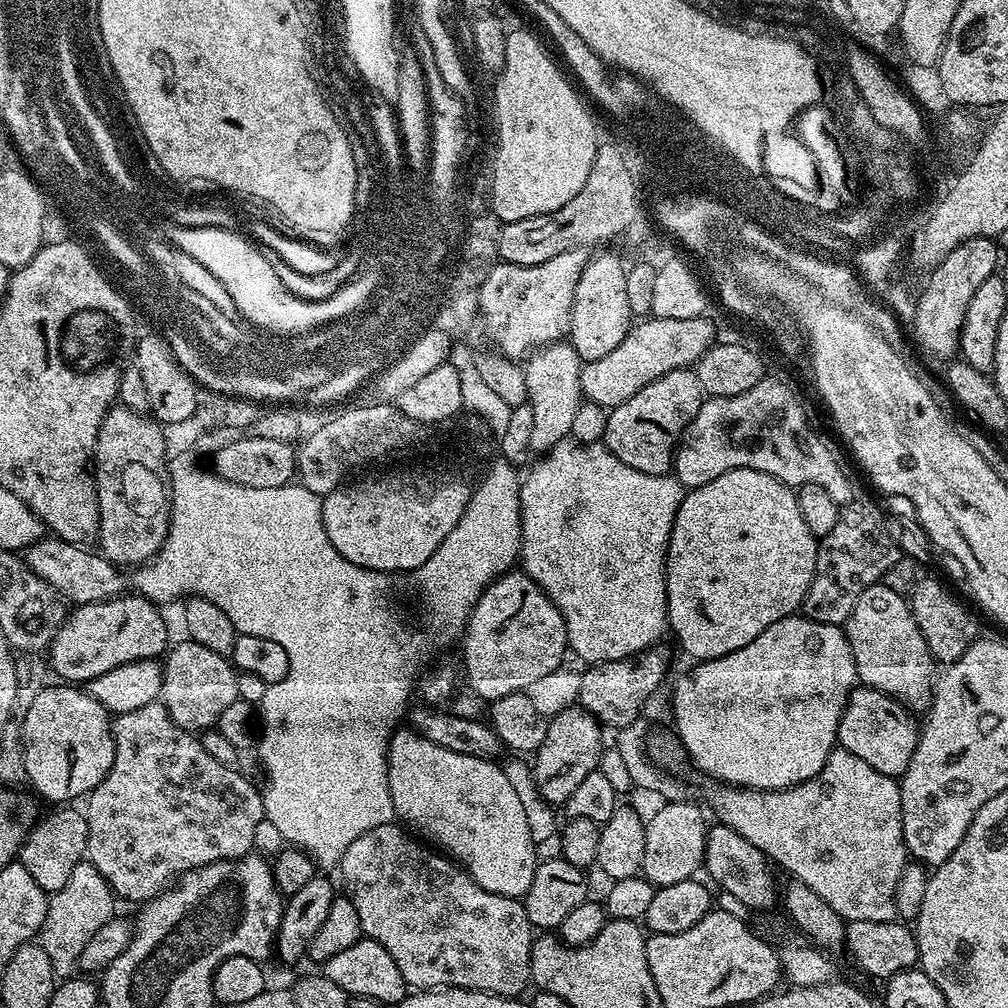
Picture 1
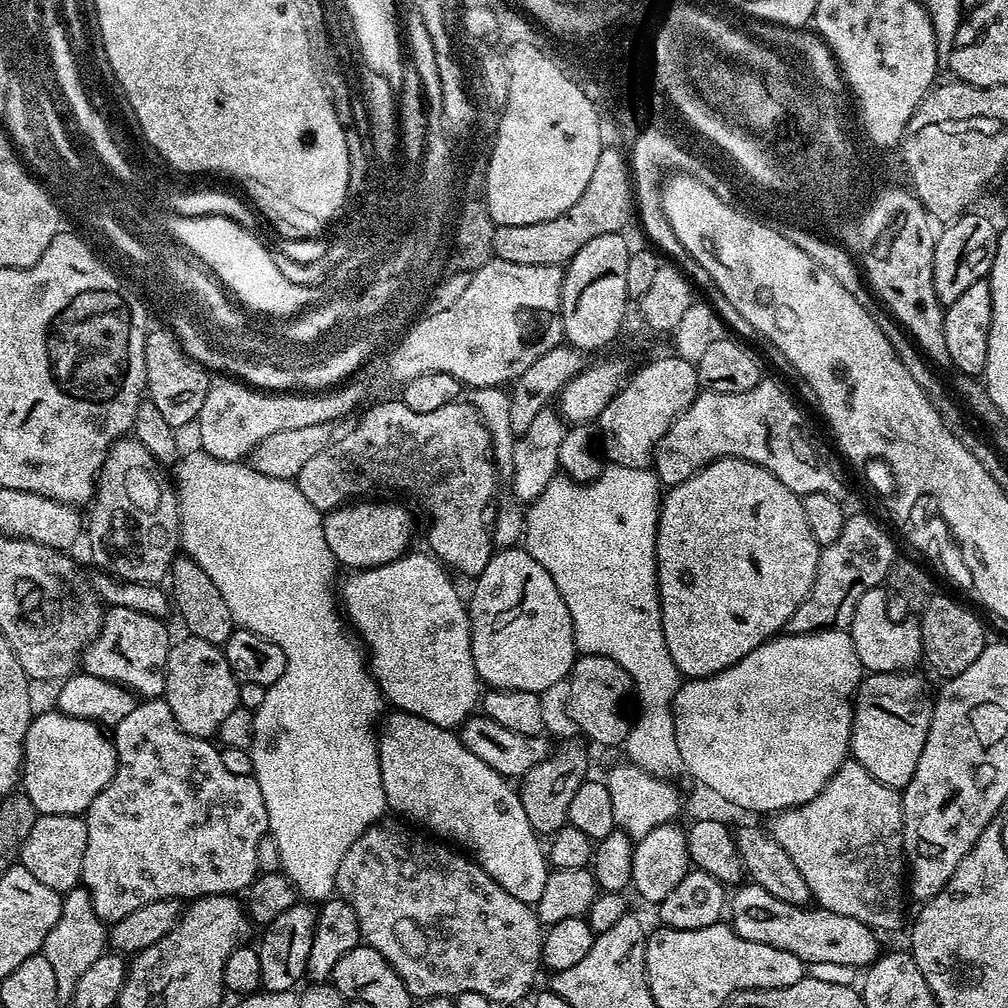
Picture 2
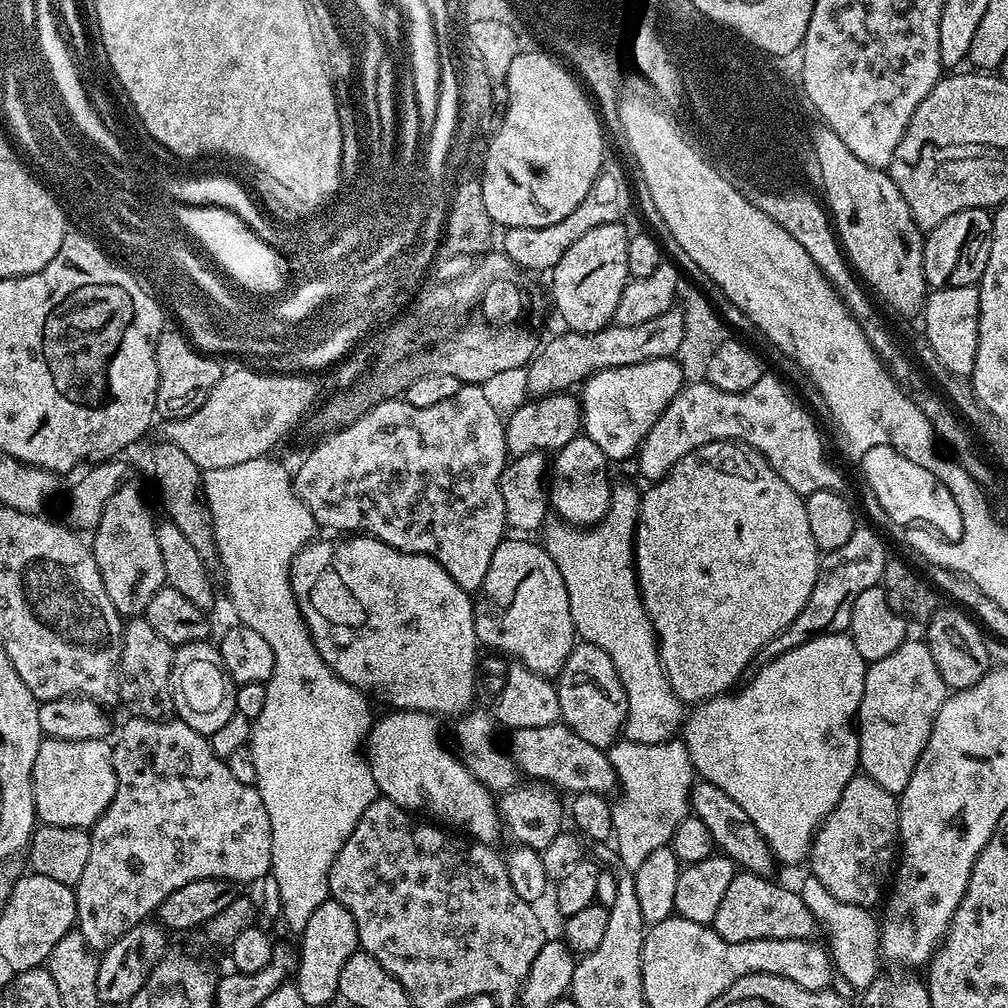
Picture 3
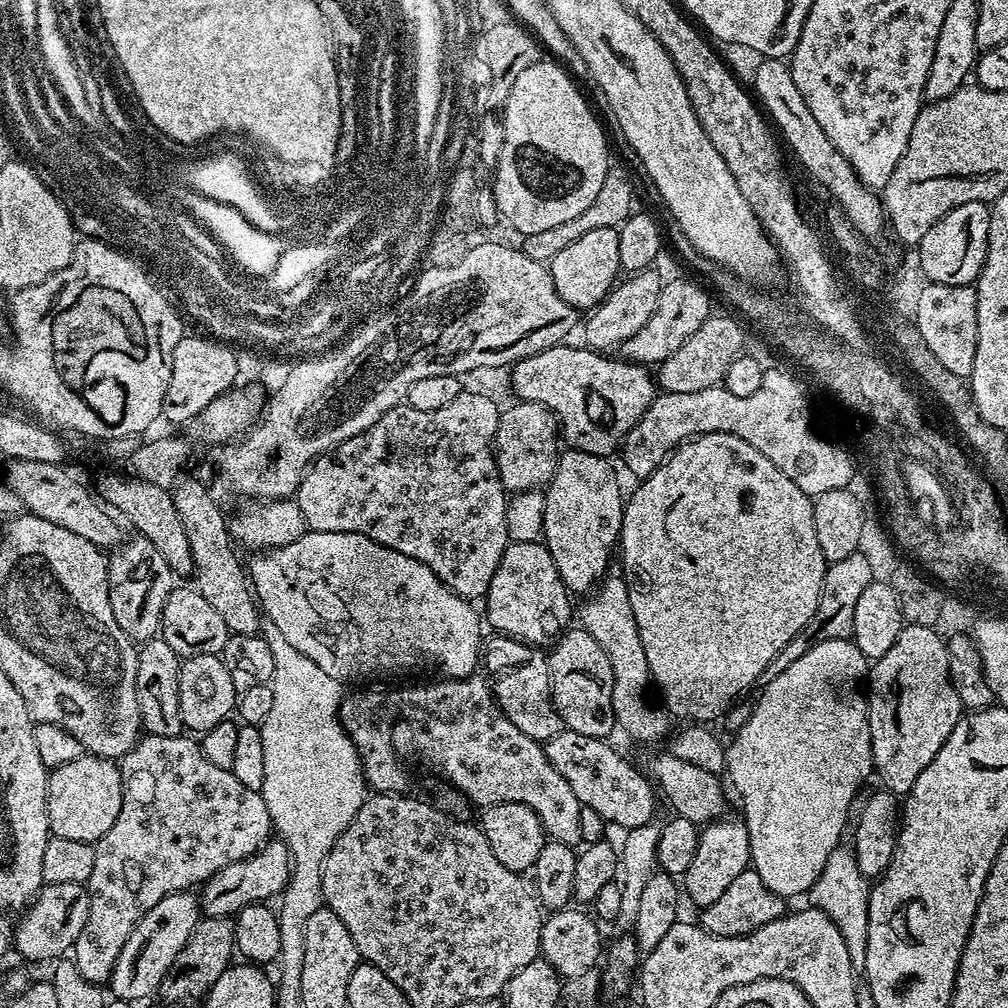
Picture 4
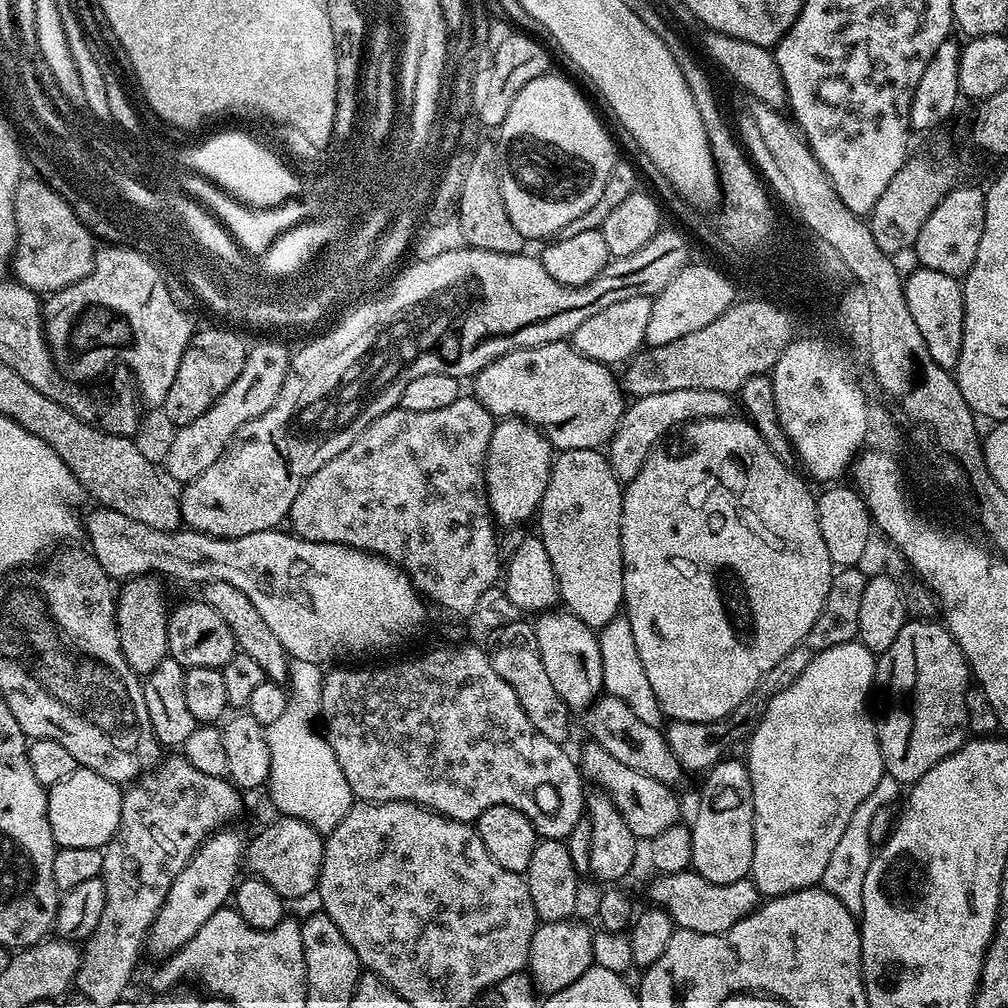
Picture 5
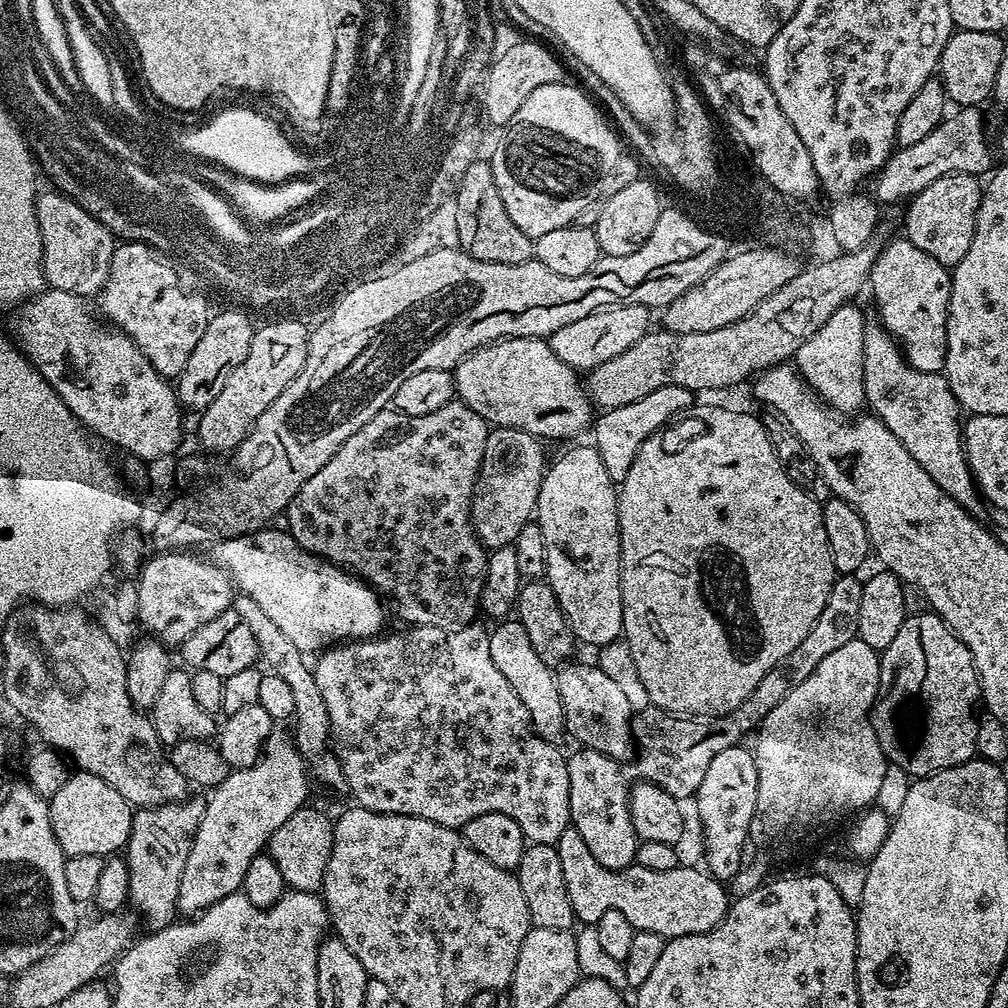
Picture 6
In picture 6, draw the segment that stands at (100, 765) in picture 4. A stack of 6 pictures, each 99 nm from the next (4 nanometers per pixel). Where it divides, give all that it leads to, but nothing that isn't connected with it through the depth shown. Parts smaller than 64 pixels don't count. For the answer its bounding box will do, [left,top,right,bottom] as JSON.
[48,770,133,858]

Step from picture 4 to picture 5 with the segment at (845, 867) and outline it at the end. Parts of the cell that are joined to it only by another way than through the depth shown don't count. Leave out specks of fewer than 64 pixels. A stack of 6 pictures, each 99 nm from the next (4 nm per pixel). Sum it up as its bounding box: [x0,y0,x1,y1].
[822,775,902,914]

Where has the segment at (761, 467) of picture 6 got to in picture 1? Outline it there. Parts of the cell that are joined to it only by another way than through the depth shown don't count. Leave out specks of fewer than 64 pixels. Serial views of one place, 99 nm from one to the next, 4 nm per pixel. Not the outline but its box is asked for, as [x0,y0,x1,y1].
[666,468,818,662]

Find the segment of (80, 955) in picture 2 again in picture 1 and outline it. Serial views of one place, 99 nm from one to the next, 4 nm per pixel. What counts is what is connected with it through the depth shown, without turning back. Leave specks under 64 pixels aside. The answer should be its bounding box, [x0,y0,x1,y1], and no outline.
[38,862,118,978]

